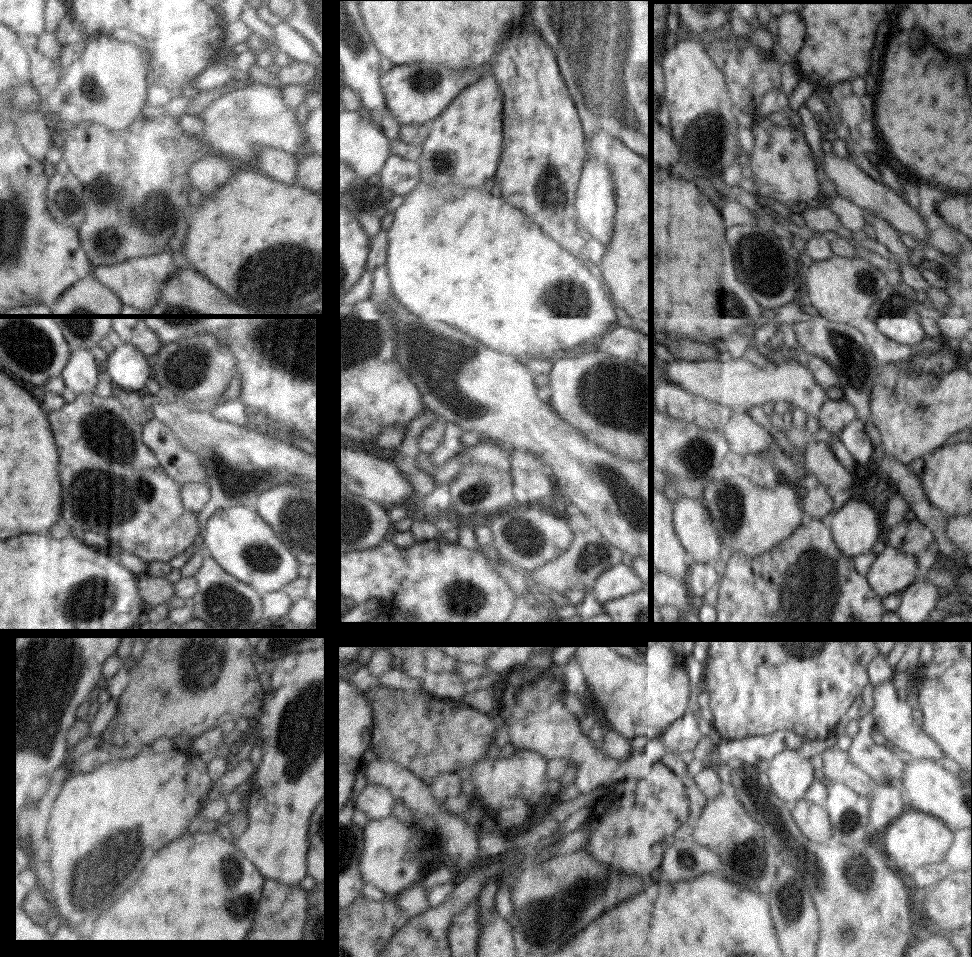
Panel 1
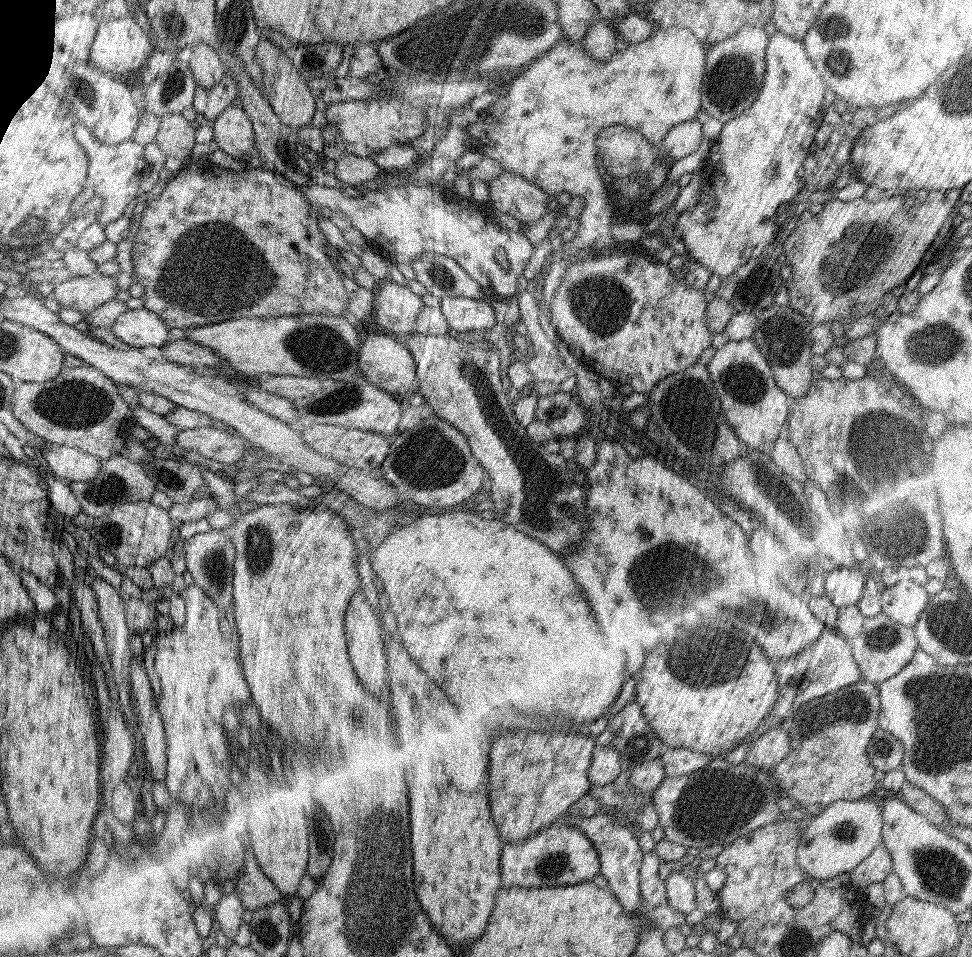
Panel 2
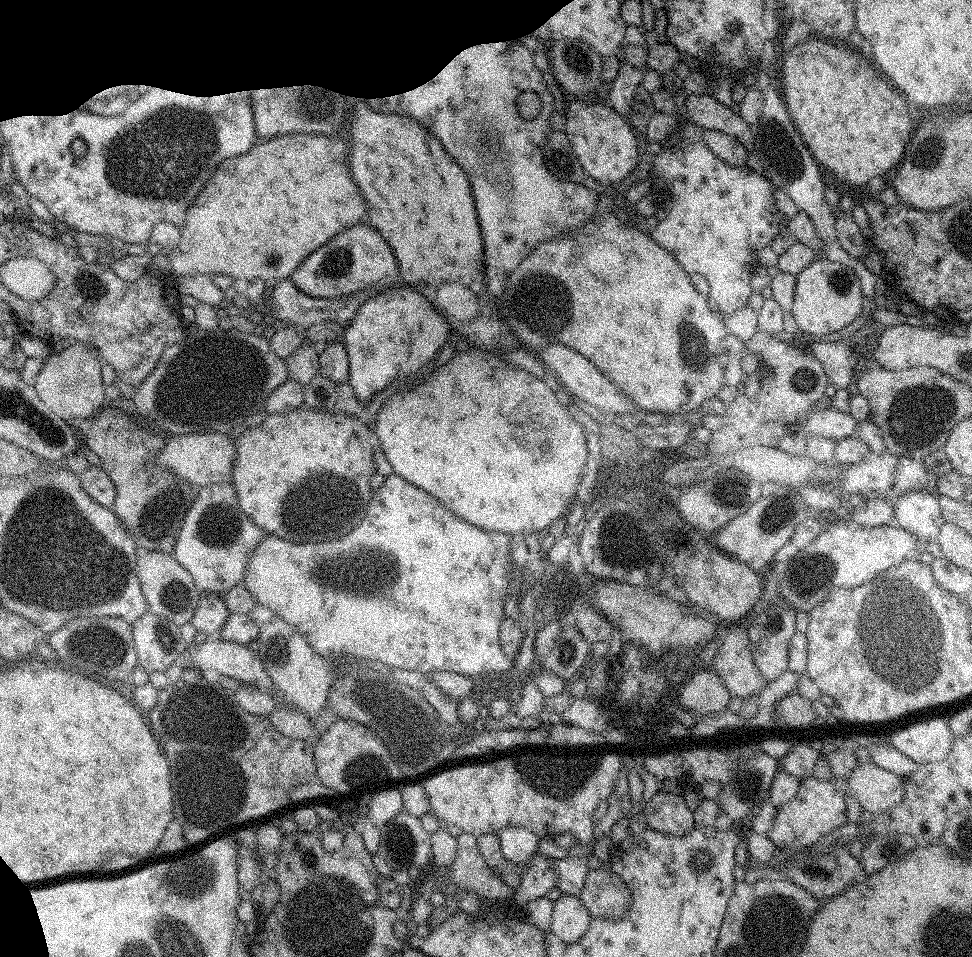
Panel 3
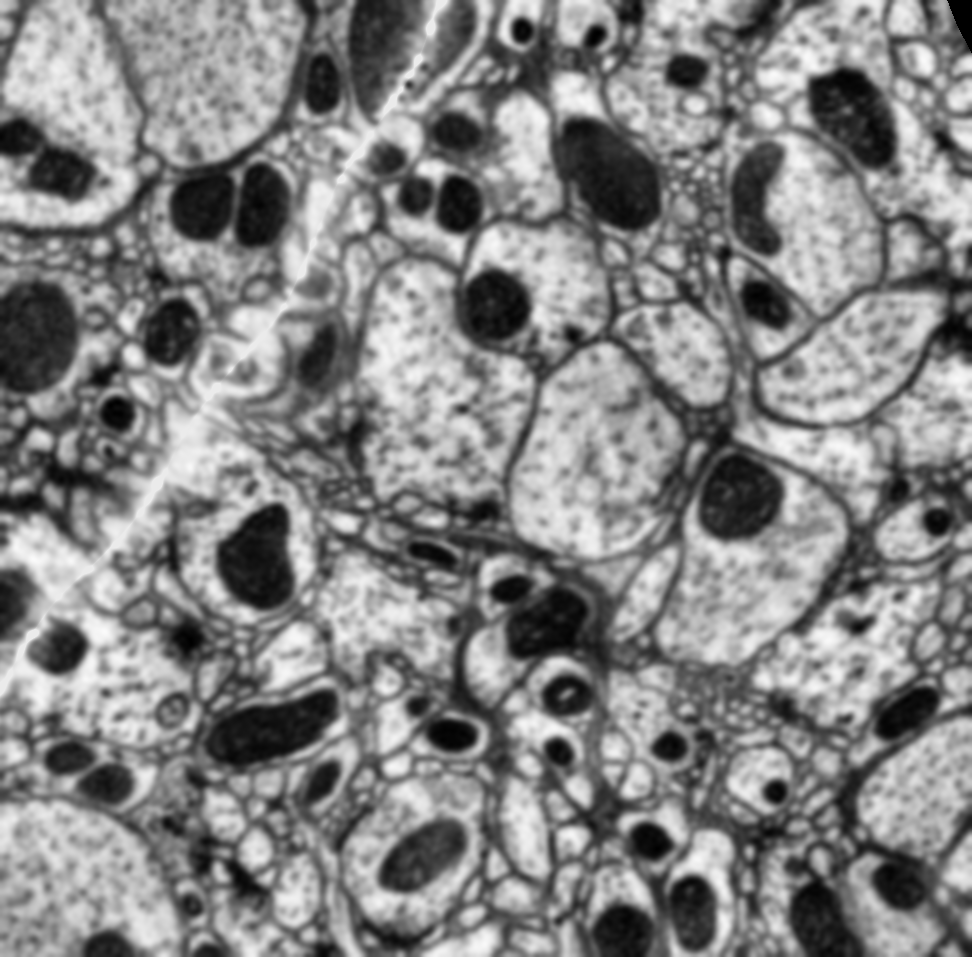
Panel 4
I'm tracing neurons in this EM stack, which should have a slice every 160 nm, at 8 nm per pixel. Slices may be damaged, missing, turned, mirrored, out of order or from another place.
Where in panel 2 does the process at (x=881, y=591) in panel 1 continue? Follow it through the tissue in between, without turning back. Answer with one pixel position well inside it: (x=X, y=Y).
(x=82, y=292)

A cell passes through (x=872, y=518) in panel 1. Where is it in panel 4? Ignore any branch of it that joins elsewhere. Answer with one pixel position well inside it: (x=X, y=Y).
(x=571, y=839)

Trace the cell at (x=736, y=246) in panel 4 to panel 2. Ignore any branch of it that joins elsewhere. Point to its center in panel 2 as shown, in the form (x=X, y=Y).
(x=553, y=942)

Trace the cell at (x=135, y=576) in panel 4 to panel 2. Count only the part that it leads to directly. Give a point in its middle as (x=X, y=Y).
(x=682, y=139)

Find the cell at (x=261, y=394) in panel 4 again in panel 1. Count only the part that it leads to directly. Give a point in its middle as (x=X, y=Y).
(x=237, y=538)

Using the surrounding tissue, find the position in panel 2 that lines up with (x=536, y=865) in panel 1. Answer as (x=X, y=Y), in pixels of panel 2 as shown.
(x=510, y=61)

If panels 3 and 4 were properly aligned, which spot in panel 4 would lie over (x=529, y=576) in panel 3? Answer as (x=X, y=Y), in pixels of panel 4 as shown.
(x=465, y=516)

